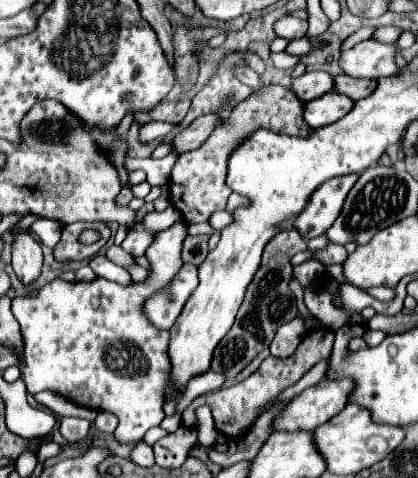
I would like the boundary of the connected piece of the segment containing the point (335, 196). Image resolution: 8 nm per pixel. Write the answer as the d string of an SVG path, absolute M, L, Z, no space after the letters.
M356 173L348 177L332 177L332 181L324 181L324 185L320 185L320 189L312 193L308 205L304 207L304 213L300 213L300 217L296 217L294 221L294 227L304 239L326 233L328 225L332 225L332 221L336 221L336 217L340 215L340 205L344 203L344 197L348 195L348 189L352 189L356 179Z

